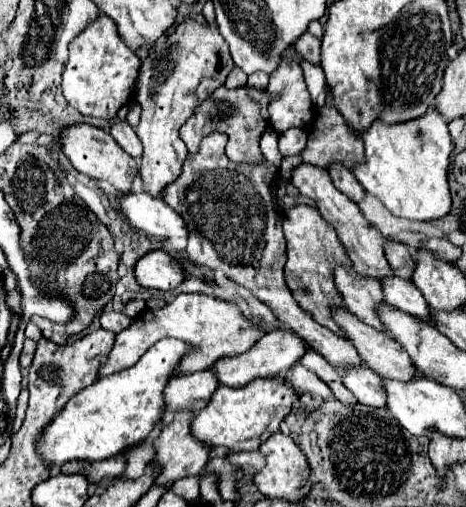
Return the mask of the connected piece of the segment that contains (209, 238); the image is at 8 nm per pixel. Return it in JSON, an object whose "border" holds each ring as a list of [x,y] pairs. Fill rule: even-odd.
{"border":[[[272,127],[268,128],[260,140],[264,162],[236,164],[224,154],[228,142],[226,134],[216,132],[206,136],[198,154],[188,154],[180,178],[164,188],[162,200],[186,220],[190,232],[186,250],[194,264],[222,270],[230,280],[254,292],[254,296],[270,306],[286,328],[302,336],[310,348],[318,350],[318,354],[322,354],[334,368],[358,366],[362,358],[356,354],[354,346],[320,326],[308,312],[304,314],[284,282],[282,268],[286,264],[286,238],[282,232],[282,214],[274,208],[272,200],[272,188],[282,162],[278,139],[279,133]]]}

